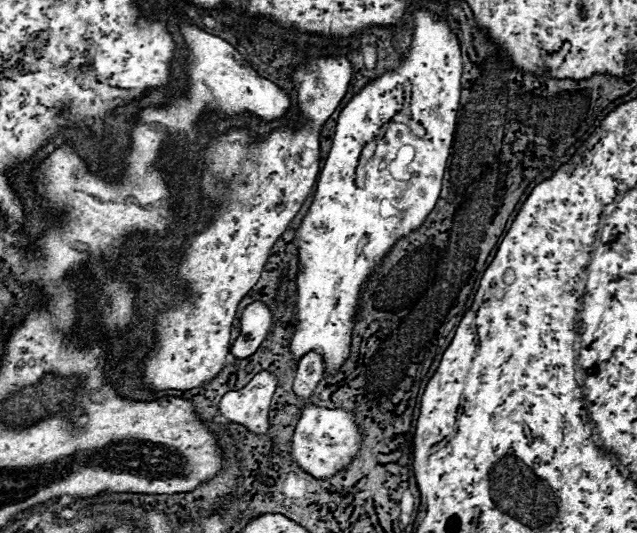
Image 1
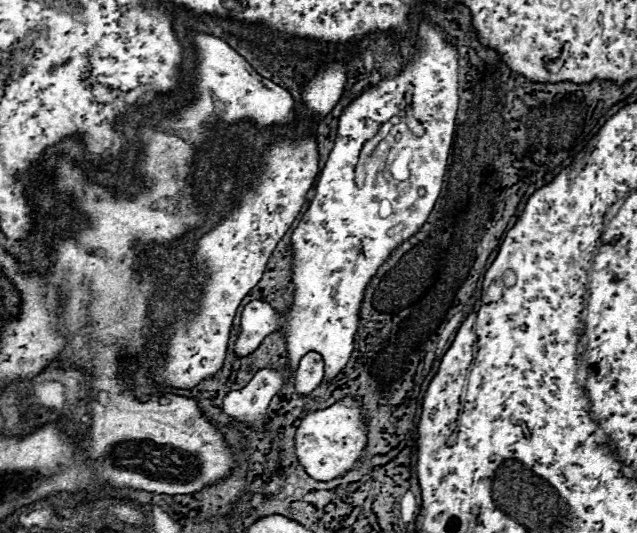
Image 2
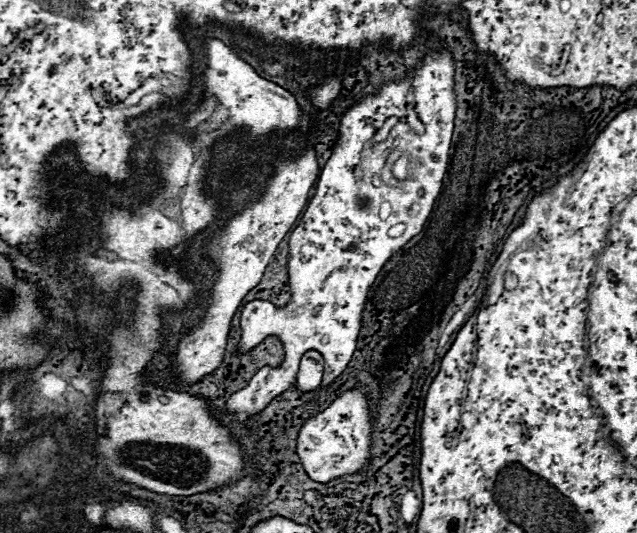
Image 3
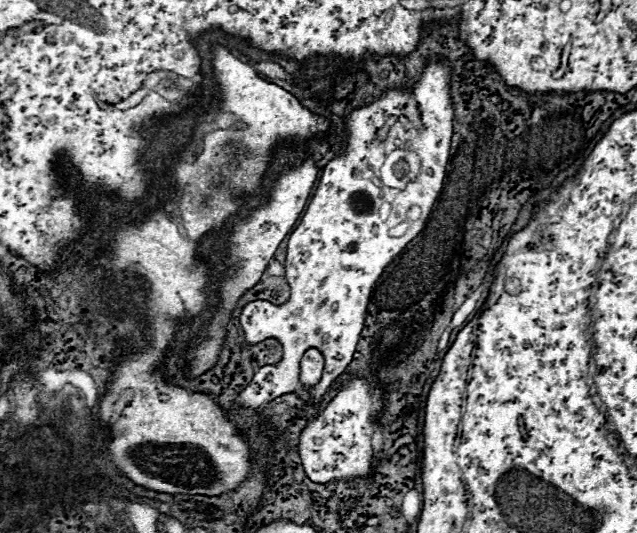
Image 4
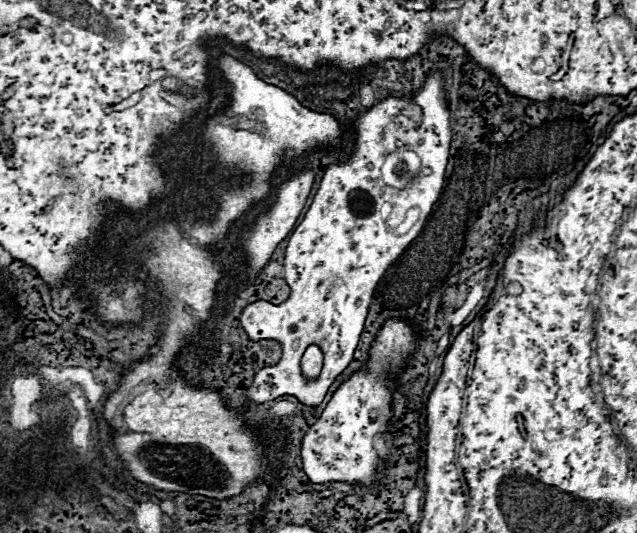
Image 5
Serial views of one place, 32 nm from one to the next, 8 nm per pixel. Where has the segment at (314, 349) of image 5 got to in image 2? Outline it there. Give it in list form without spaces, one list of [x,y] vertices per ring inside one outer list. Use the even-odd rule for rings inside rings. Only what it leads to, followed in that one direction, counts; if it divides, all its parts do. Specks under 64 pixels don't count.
[[[308,352],[302,356],[296,374],[294,388],[301,395],[308,395],[314,388],[320,386],[324,376],[324,362],[318,352]]]

